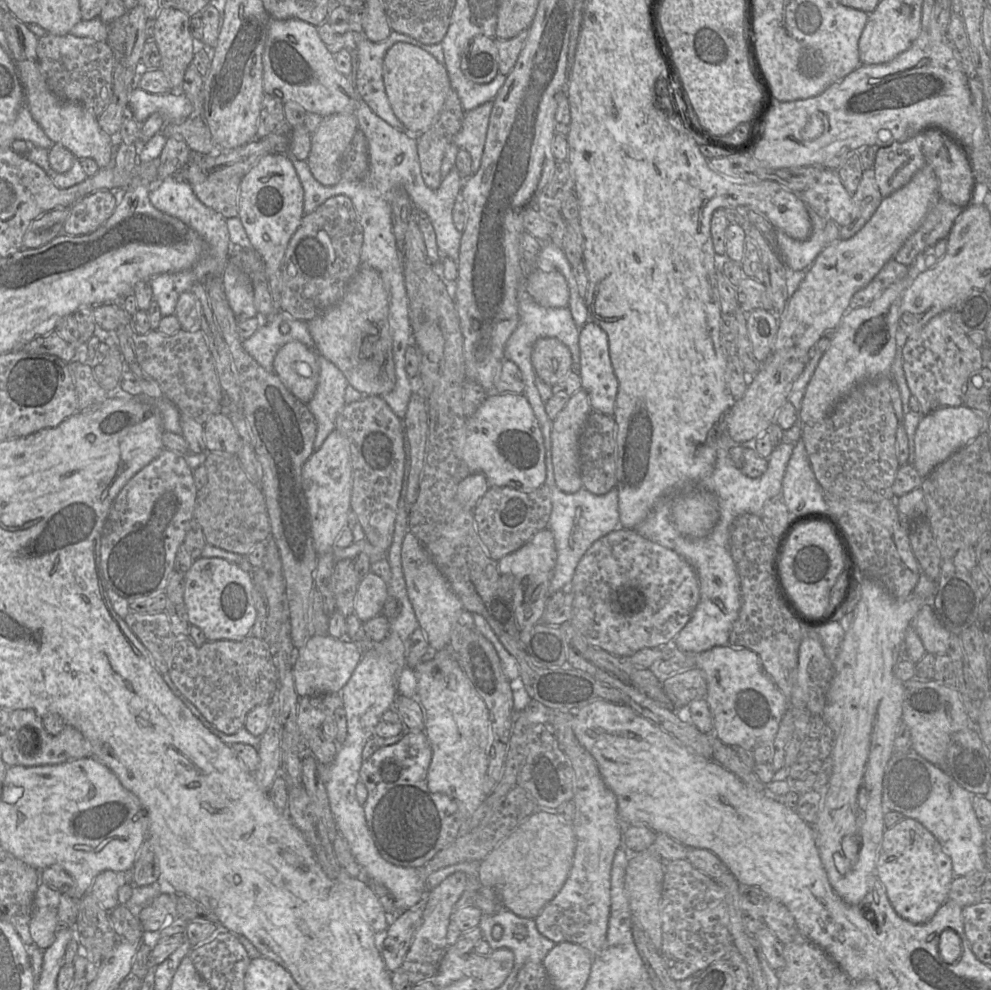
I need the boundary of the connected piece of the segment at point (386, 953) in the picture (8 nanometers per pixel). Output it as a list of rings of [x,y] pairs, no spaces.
[[[424,900],[394,917],[385,933],[380,951],[386,969],[393,973],[398,970],[413,942],[422,922]]]

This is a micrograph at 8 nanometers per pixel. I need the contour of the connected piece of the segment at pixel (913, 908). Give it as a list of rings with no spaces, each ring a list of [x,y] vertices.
[[[904,818],[893,827],[886,828],[876,859],[875,874],[885,888],[886,895],[895,912],[913,924],[923,924],[932,919],[948,898],[955,876],[952,861],[936,837],[919,821]]]

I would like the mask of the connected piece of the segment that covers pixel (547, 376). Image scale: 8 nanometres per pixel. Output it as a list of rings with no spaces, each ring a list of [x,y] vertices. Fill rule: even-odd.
[[[539,338],[532,349],[531,362],[535,374],[552,386],[571,371],[572,357],[569,348],[557,338]]]

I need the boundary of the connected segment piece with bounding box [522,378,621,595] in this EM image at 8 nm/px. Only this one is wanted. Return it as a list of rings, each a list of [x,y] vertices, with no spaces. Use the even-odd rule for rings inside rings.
[[[534,378],[526,380],[522,394],[528,400],[539,423],[545,448],[545,484],[547,484],[551,491],[552,502],[548,528],[553,533],[557,552],[556,564],[548,589],[549,595],[552,595],[559,590],[569,588],[579,561],[596,540],[621,528],[619,522],[618,490],[616,487],[613,487],[604,495],[592,494],[584,487],[575,493],[565,493],[561,491],[556,485],[552,464],[551,420],[546,414],[545,402],[543,402],[540,397],[534,383]]]

